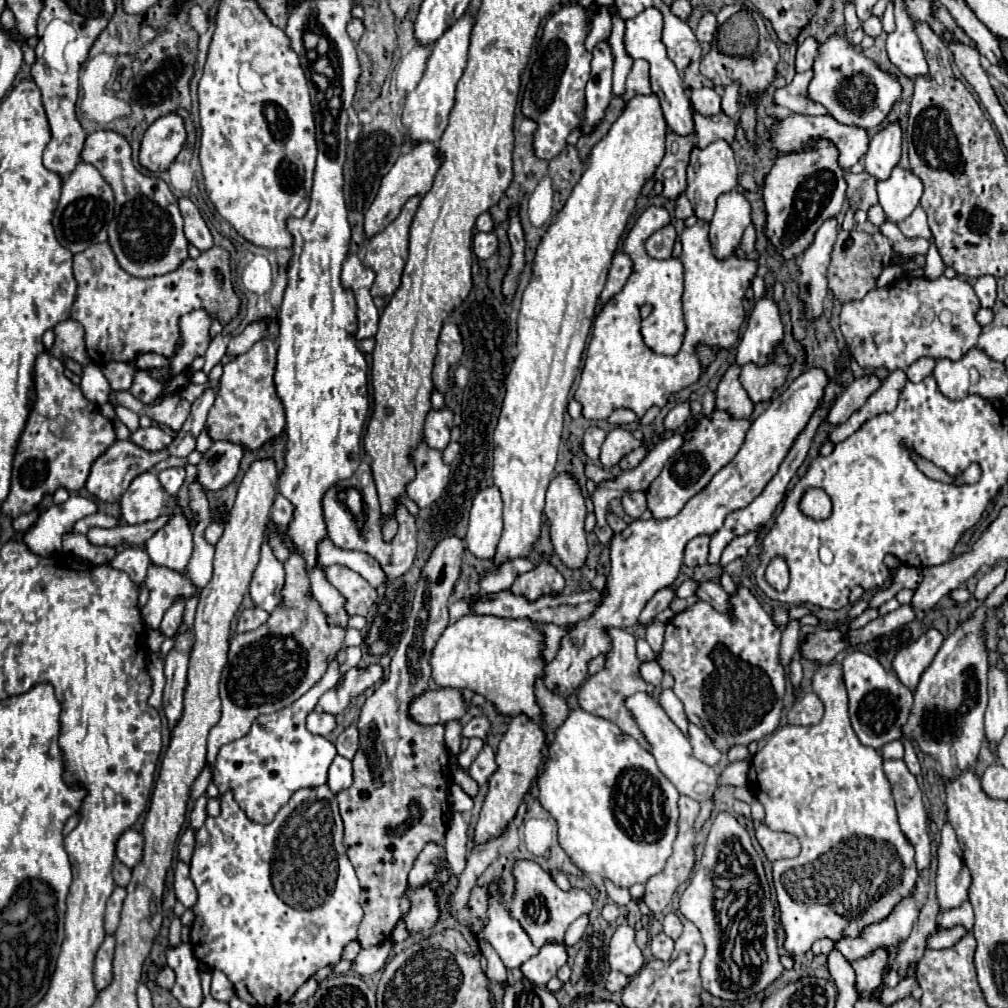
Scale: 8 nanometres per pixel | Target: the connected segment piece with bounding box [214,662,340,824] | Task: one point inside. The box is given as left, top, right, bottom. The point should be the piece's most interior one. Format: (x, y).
(278, 756)

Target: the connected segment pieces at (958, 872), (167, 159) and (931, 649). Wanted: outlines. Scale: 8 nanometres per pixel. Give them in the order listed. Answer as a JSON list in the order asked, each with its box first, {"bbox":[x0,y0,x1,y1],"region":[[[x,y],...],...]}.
[{"bbox":[936,822,972,910],"region":[[[948,822],[942,826],[942,842],[938,846],[938,878],[936,894],[942,910],[958,908],[968,900],[968,888],[972,884],[970,870],[962,860],[962,850],[956,834]]]},{"bbox":[138,114,186,172],"region":[[[178,114],[158,118],[142,138],[138,154],[140,166],[144,166],[148,172],[164,172],[182,150],[184,140],[186,130]]]},{"bbox":[892,630,944,690],"region":[[[928,630],[914,644],[902,648],[896,654],[896,658],[892,660],[892,670],[904,686],[908,686],[910,690],[916,688],[920,674],[928,668],[928,664],[936,656],[936,650],[942,646],[942,640],[944,638],[938,630]]]}]

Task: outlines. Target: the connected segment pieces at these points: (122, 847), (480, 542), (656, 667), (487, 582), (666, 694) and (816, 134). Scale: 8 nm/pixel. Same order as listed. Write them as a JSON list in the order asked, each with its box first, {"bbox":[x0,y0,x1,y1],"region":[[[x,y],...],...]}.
[{"bbox":[116,830,144,870],"region":[[[126,830],[116,844],[116,858],[132,870],[142,858],[142,844],[144,838],[136,830]]]},{"bbox":[466,486,502,558],"region":[[[488,486],[474,496],[470,508],[466,546],[478,558],[492,558],[502,534],[502,498],[496,486]]]},{"bbox":[638,660,662,686],"region":[[[650,660],[650,662],[640,662],[640,668],[638,668],[638,676],[646,682],[646,684],[652,684],[652,686],[660,686],[662,682],[662,668],[656,660]]]},{"bbox":[482,558,534,594],"region":[[[518,558],[508,562],[508,566],[500,566],[500,570],[488,570],[488,574],[482,578],[482,592],[492,594],[492,592],[502,592],[502,590],[510,590],[510,586],[514,584],[514,580],[524,574],[534,570],[534,564],[530,560]]]},{"bbox":[658,688,688,732],"region":[[[658,688],[658,700],[662,704],[662,708],[666,710],[666,714],[676,722],[676,726],[686,732],[688,726],[688,718],[684,714],[684,706],[682,702],[676,698],[676,694],[670,688]]]},{"bbox":[770,114,868,170],"region":[[[790,114],[782,120],[776,120],[770,128],[770,142],[772,148],[778,152],[778,156],[782,154],[790,154],[790,152],[800,152],[806,148],[812,148],[814,142],[818,138],[826,138],[830,140],[836,148],[838,148],[838,164],[842,170],[850,170],[850,166],[854,166],[868,150],[868,134],[864,128],[856,128],[856,126],[844,126],[840,122],[836,122],[832,116],[806,116],[806,114]]]}]

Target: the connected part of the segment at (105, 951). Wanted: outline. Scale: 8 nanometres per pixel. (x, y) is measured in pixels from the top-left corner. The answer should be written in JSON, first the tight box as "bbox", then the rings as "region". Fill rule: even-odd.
{"bbox":[94,936,114,990],"region":[[[106,936],[102,946],[98,948],[94,964],[96,990],[104,990],[104,986],[108,986],[108,982],[112,980],[112,954],[114,954],[114,936]]]}

